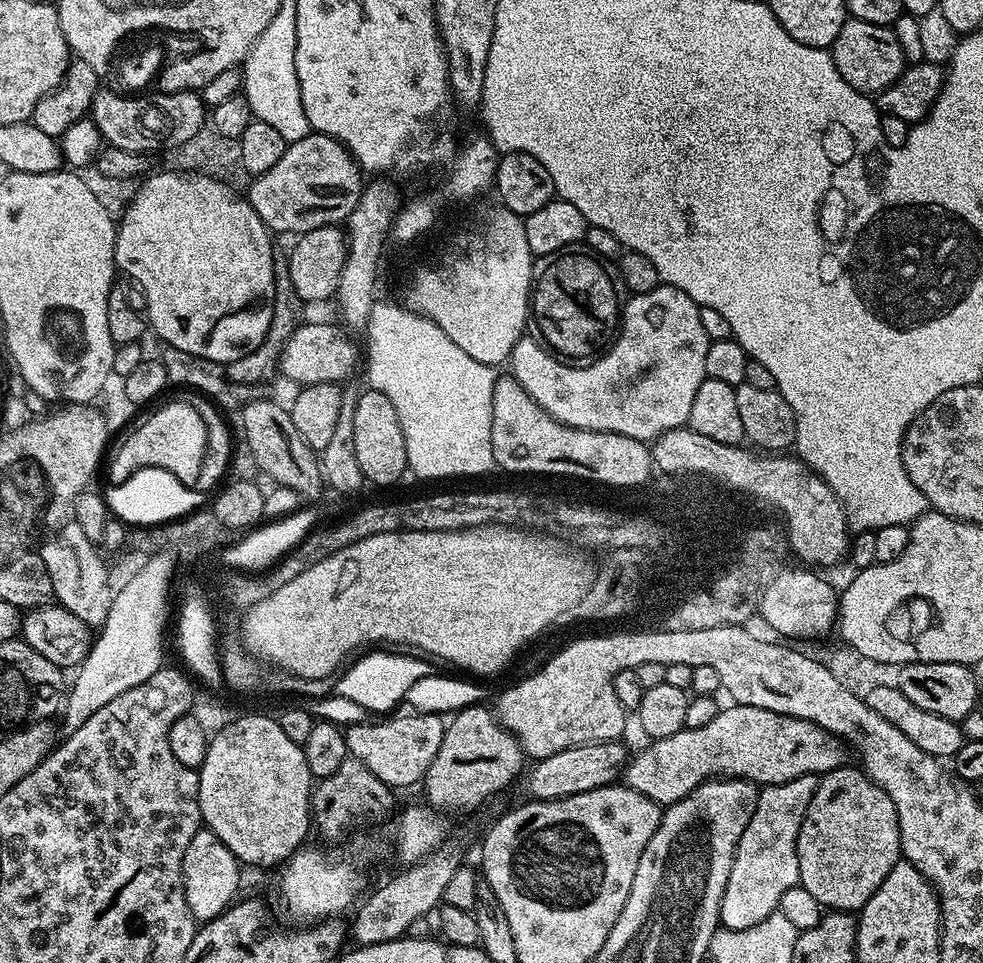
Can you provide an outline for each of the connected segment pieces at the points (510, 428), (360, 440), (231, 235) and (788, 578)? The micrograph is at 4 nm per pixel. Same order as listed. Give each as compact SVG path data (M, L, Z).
M500 374L496 377L496 385L494 386L494 394L492 395L492 425L490 426L490 442L492 443L492 459L497 465L500 464L508 472L540 472L539 474L551 474L556 478L568 476L571 472L588 471L587 478L593 485L605 486L609 484L612 488L620 488L619 490L636 490L641 486L649 483L648 475L653 475L652 453L649 445L643 440L635 440L634 438L626 438L626 434L614 434L613 432L595 432L594 430L582 430L574 426L566 426L562 422L558 422L546 410L542 410L542 406L538 406L538 402L534 402L534 398L527 396L522 390L522 386L510 374Z
M365 390L361 396L355 397L354 406L354 454L358 456L358 466L362 470L365 481L371 484L396 484L403 472L409 471L406 458L406 442L398 422L398 410L394 410L394 402L386 398L386 394Z
M153 171L129 202L124 217L119 217L116 267L140 283L147 323L163 343L226 366L256 349L272 321L273 237L252 205L229 184L197 172L167 171Z
M804 566L796 568L784 568L764 588L764 593L758 596L758 613L777 631L780 638L786 636L798 636L800 638L812 638L824 636L828 631L835 629L838 624L838 592L832 589L828 580L823 580L821 573L816 570L809 570Z

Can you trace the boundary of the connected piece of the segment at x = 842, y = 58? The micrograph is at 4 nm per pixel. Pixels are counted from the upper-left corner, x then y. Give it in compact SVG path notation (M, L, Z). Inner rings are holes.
M845 19L830 51L834 58L834 66L838 66L838 74L842 74L842 78L846 78L846 82L850 82L854 90L865 94L878 94L886 90L904 73L906 67L902 46L898 46L895 31L891 27L874 22Z

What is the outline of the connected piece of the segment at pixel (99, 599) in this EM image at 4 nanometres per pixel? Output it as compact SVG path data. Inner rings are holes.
M74 522L65 524L56 534L48 548L39 549L42 562L46 562L46 570L50 570L55 603L70 610L70 614L87 624L89 629L99 630L106 622L106 614L110 614L114 595L114 584L108 581L108 568L100 557L101 549L94 546L94 541L82 534L82 526Z

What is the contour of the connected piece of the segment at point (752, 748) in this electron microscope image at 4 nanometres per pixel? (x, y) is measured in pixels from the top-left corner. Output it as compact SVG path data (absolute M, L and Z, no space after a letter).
M733 703L731 707L721 707L716 717L706 722L706 726L685 727L678 734L670 734L670 738L645 743L645 748L627 761L622 772L623 783L638 790L638 794L644 794L655 804L667 806L686 798L686 794L690 794L704 781L713 778L735 778L749 781L756 786L767 786L790 782L799 776L819 778L825 772L832 772L845 763L845 749L841 741L829 732L822 731L816 724L774 714L772 710L762 710L758 706Z

